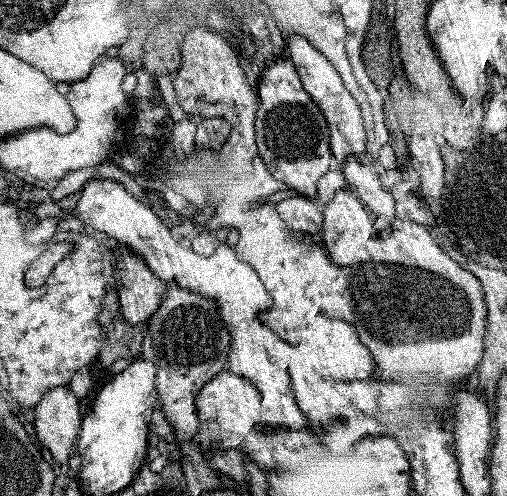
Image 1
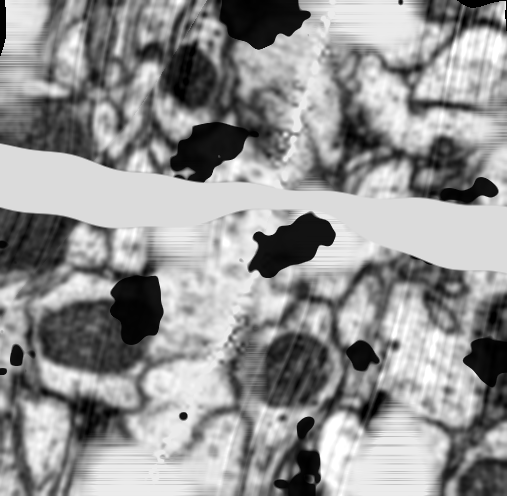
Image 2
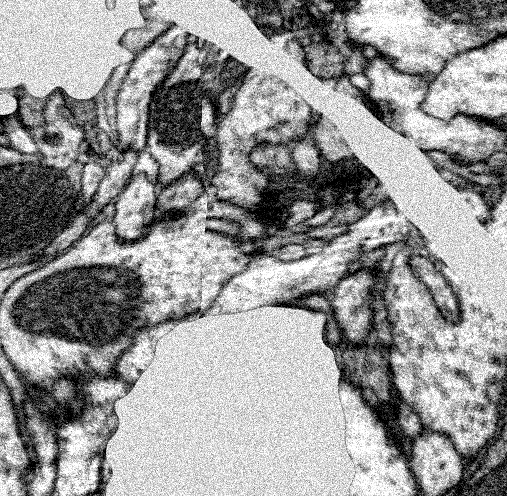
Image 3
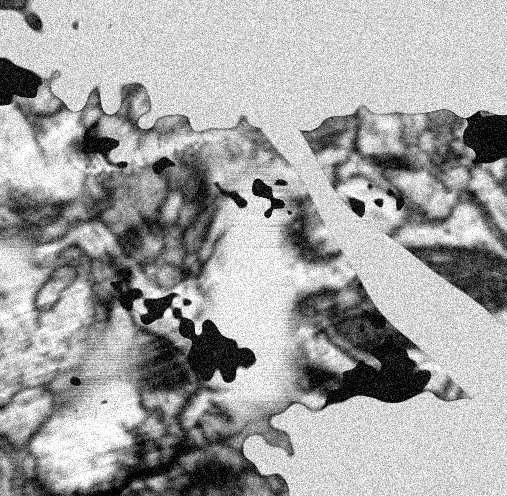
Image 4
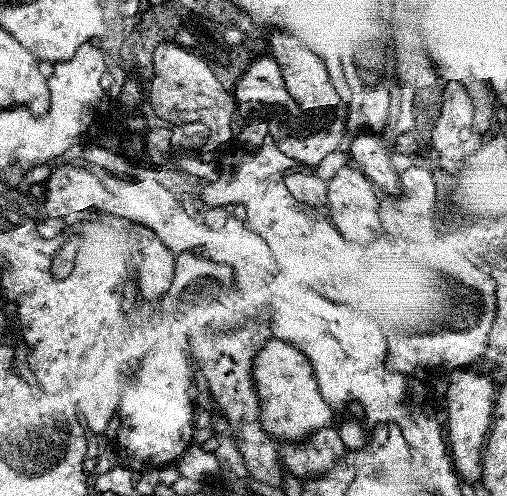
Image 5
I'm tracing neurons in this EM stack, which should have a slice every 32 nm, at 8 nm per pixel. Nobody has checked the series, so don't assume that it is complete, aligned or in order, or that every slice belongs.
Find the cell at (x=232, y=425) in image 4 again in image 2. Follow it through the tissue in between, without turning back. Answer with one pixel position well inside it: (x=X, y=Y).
(x=215, y=467)

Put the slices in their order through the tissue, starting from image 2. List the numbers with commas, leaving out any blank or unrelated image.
2, 5, 1, 3, 4

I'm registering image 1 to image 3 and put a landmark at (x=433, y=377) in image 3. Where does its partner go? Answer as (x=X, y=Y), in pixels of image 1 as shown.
(x=56, y=336)

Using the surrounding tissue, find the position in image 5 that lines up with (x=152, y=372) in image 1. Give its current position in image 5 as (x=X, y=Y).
(x=192, y=337)

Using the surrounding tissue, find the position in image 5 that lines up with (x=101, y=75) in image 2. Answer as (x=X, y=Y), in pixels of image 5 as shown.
(x=421, y=144)

